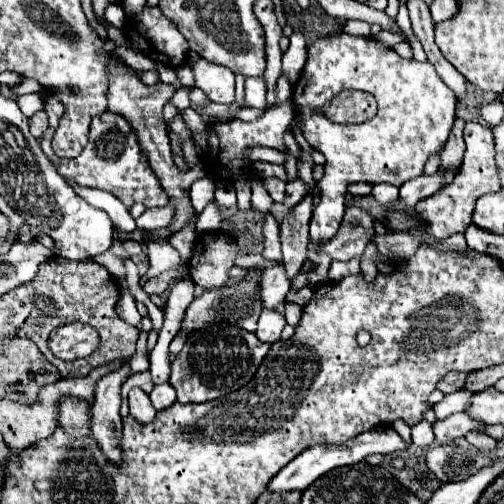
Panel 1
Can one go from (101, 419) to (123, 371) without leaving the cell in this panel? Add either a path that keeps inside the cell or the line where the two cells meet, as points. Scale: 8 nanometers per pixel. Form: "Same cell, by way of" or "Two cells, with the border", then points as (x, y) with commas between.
Same cell, by way of (111, 396)

